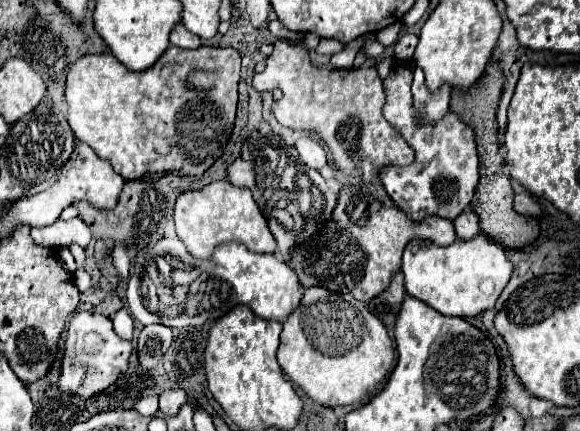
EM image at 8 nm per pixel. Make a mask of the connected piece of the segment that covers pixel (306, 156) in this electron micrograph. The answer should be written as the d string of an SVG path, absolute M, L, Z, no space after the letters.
M299 138L295 142L295 148L299 152L299 160L305 162L309 168L319 170L321 166L327 164L327 154L325 154L323 146L317 140L313 140L313 138Z

